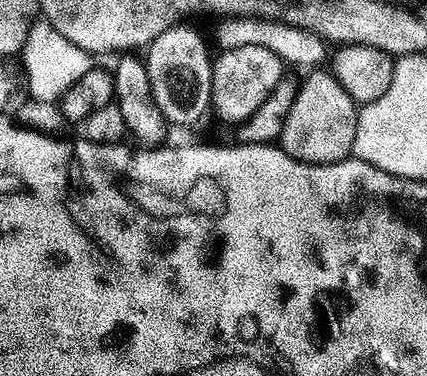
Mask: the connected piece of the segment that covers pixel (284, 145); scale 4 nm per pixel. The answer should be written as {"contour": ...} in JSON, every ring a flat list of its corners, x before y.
{"contour":[[315,68,310,71,307,79,302,79,299,92,293,100,293,108,289,108,289,116,285,116,285,128,281,128,277,142,290,158,298,162,307,162,311,166,328,166,334,162,343,162,352,157,353,140,357,136,357,120,359,106,351,99,349,92,337,84,330,69]]}

